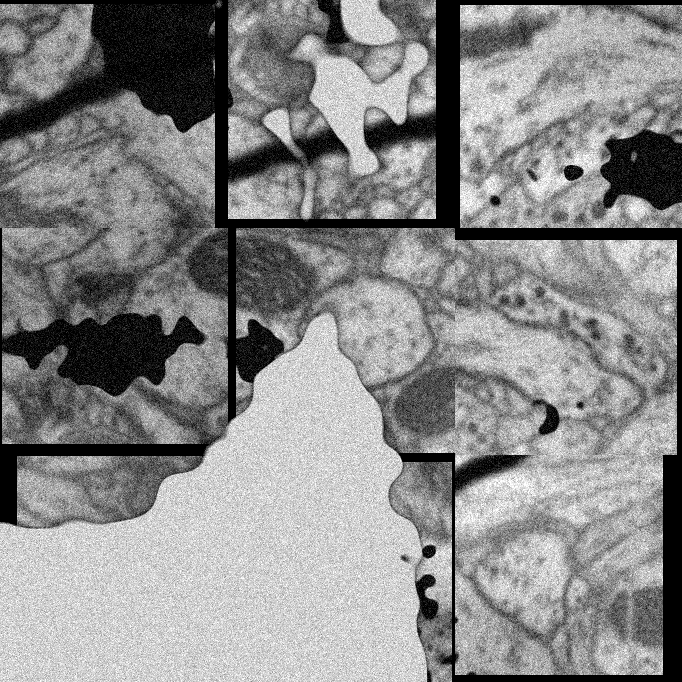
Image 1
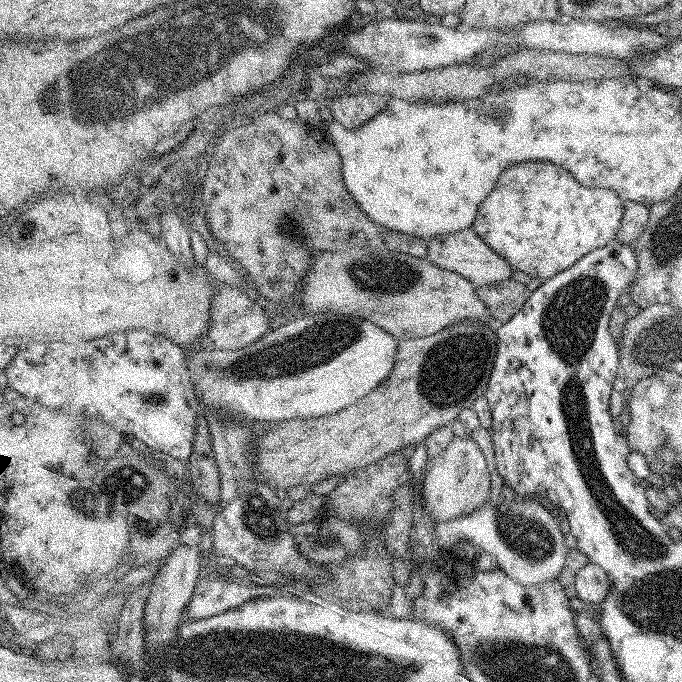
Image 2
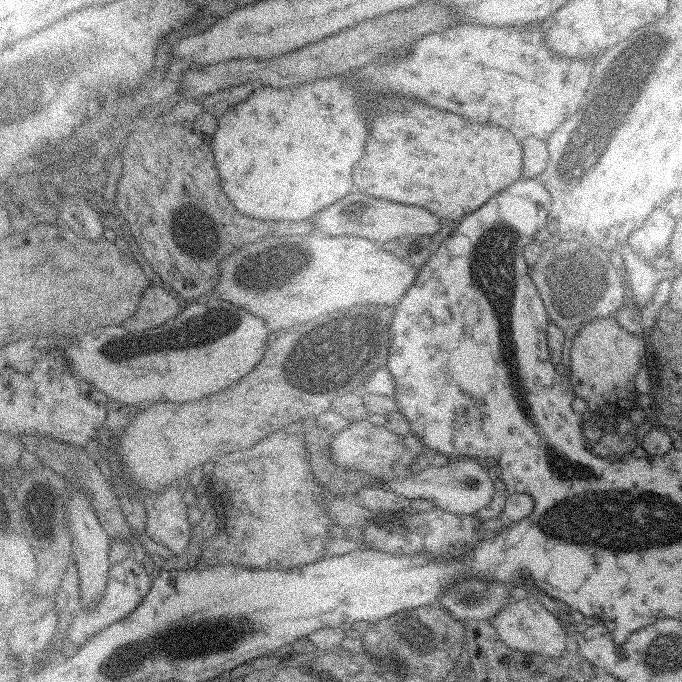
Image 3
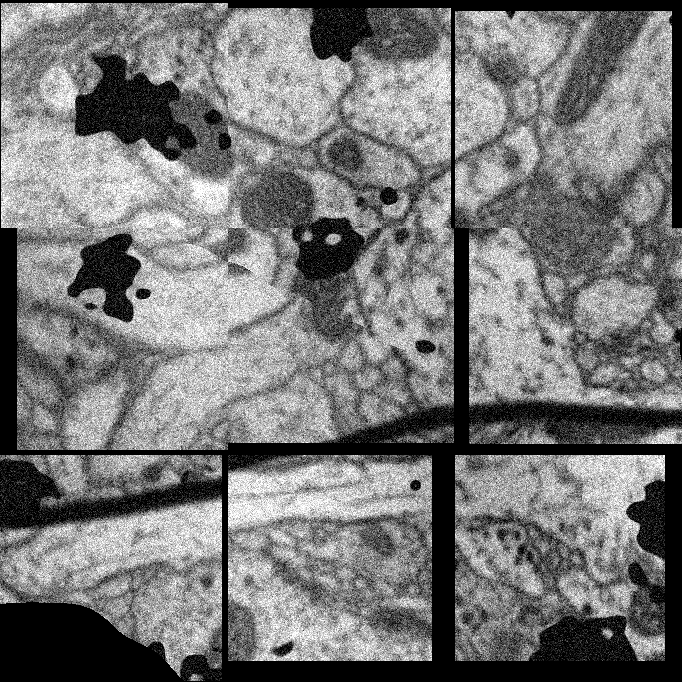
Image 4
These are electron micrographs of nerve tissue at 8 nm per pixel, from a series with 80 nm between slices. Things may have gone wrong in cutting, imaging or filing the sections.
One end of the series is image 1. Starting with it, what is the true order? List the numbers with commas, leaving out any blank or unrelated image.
1, 4, 3, 2

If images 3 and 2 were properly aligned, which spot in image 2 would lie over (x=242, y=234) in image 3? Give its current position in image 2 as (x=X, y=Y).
(x=363, y=245)

